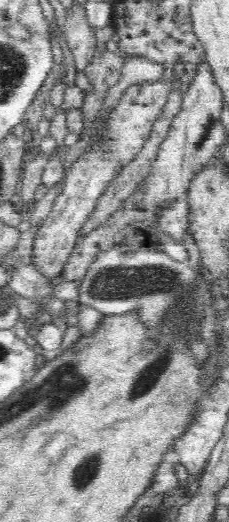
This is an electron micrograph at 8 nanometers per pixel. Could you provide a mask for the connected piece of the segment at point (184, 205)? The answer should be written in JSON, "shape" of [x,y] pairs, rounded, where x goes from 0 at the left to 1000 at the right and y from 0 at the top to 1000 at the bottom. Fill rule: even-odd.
{"shape":[[[817,374],[755,389],[716,393],[694,402],[686,439],[738,450],[769,464],[790,464],[821,444],[830,397]]]}

